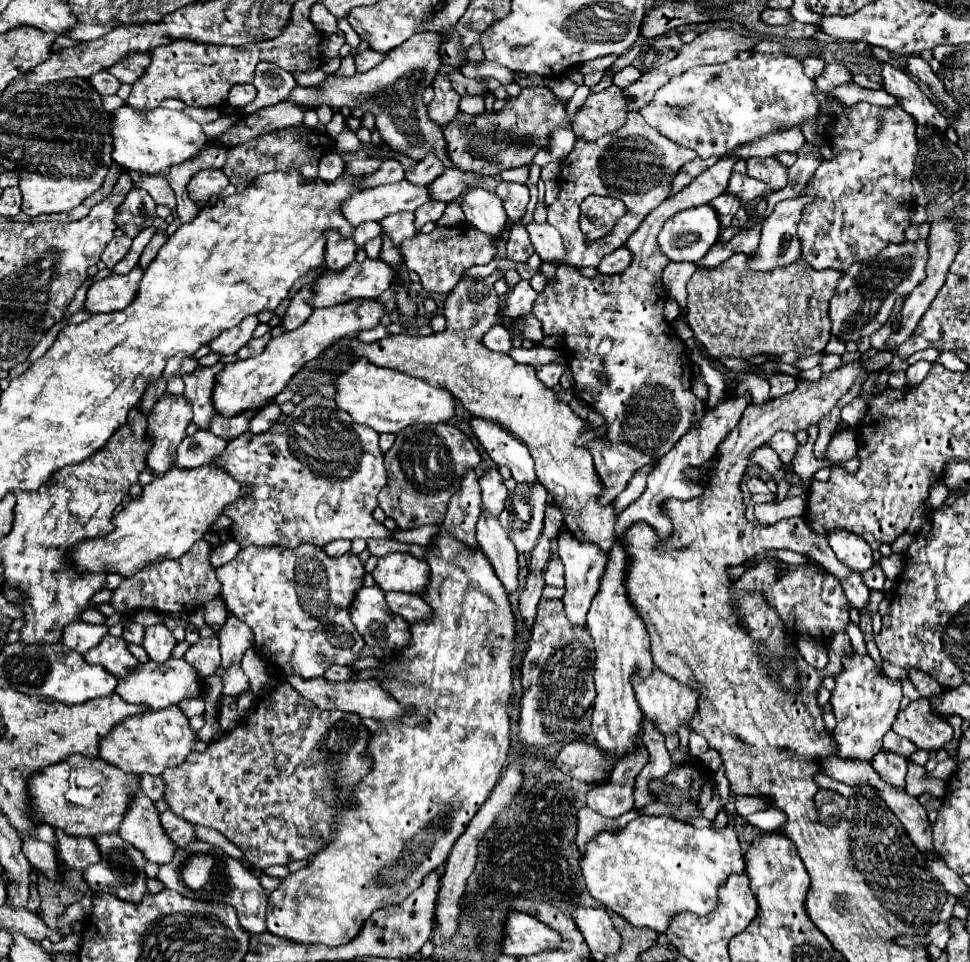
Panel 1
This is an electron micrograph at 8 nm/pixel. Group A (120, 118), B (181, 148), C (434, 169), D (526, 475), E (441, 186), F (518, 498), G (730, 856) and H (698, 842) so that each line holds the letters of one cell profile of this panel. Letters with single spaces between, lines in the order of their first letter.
A B
C
D
E
F
G H

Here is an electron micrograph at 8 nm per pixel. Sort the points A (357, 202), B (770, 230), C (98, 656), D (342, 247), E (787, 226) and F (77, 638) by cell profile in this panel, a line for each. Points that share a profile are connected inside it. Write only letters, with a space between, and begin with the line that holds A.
A
B E
C
D
F

